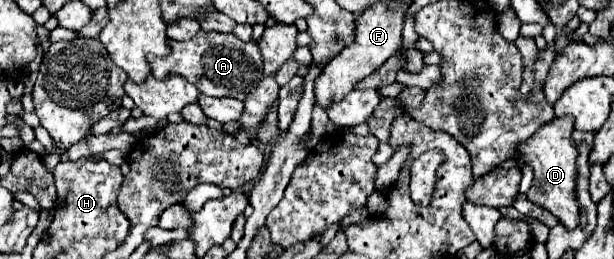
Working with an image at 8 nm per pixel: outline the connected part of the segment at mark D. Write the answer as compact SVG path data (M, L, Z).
M554 117L550 123L542 125L524 145L520 145L518 153L524 157L524 163L528 163L534 169L534 181L528 189L528 199L548 209L552 215L560 219L560 223L566 229L576 229L580 223L580 203L576 197L576 179L578 179L578 147L572 139L574 131L574 117Z

